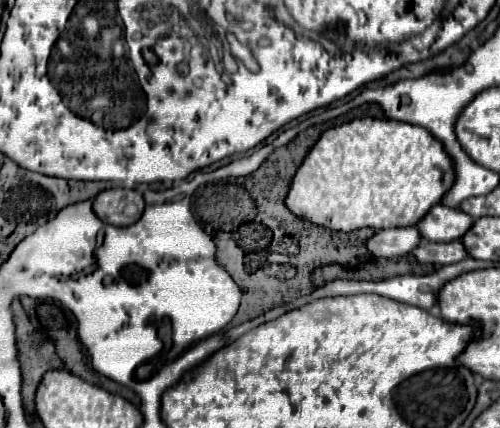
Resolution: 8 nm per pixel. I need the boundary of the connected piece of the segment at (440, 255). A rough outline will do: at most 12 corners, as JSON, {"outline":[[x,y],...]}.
{"outline":[[423,241],[411,251],[421,263],[451,265],[467,257],[461,241]]}

